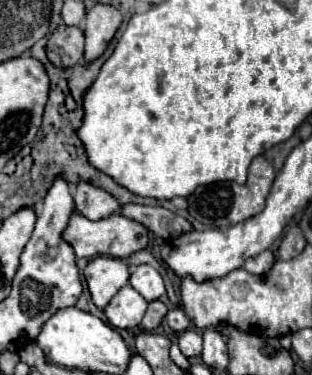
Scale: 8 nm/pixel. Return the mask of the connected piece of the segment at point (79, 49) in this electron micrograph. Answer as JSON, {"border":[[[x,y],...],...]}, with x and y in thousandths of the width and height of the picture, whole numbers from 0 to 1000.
{"border":[[[189,64],[151,112],[151,149],[176,176],[240,176],[266,160],[266,85],[247,69]]]}

